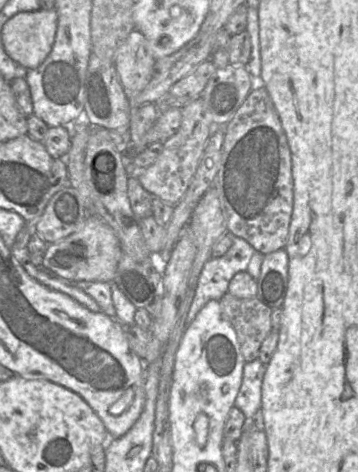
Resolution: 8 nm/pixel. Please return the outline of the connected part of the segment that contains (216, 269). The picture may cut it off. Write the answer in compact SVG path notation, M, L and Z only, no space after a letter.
M233 237L229 250L221 257L210 258L198 278L195 295L185 325L189 326L198 312L211 300L219 301L228 292L230 280L236 273L246 271L256 251L247 241Z

